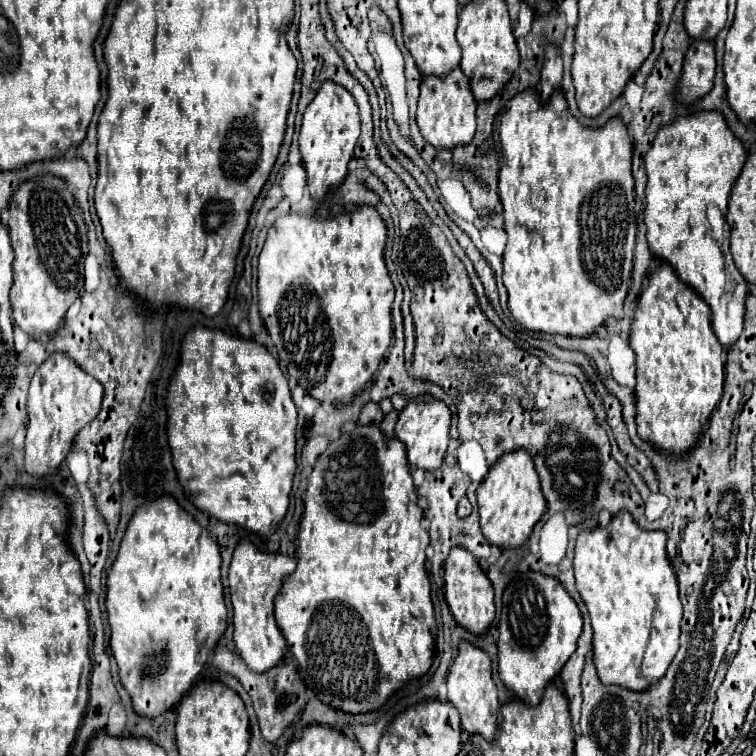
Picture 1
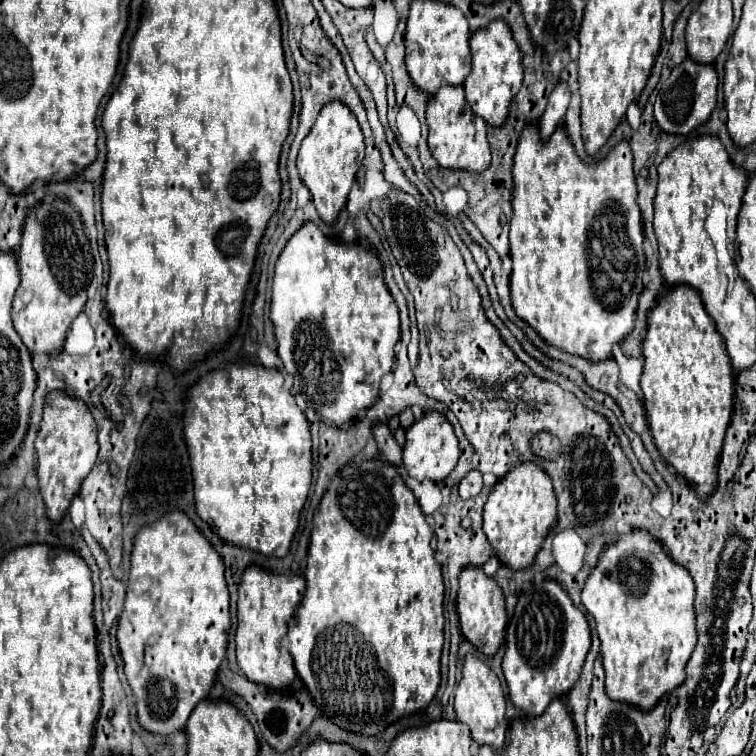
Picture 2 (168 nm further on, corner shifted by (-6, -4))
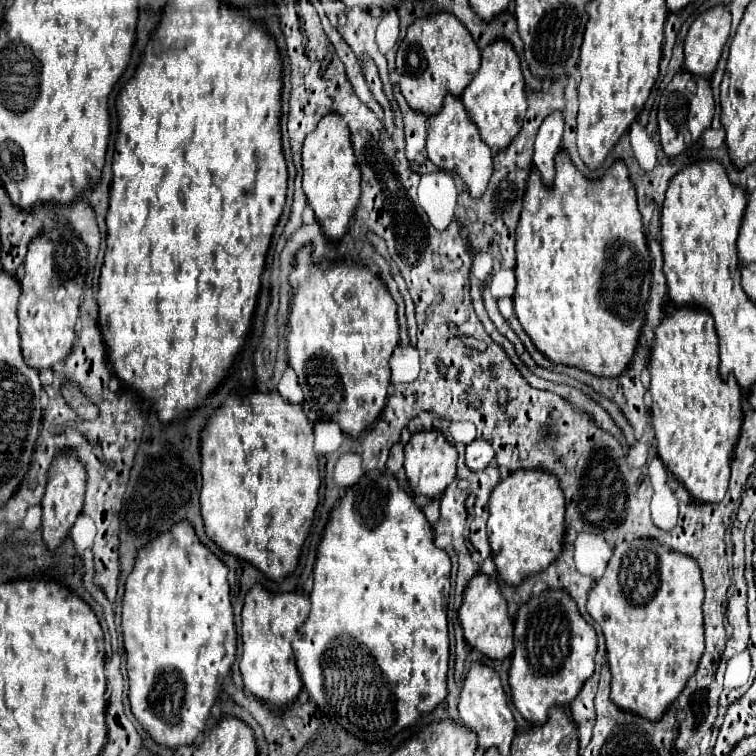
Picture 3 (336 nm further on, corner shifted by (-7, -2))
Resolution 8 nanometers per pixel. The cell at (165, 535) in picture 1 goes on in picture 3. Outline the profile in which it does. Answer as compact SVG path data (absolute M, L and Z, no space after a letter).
M177 523L167 533L155 537L145 551L137 555L135 567L131 575L127 577L125 585L125 597L123 597L123 639L125 639L125 651L127 651L127 671L129 671L129 701L131 701L131 713L141 723L141 727L151 735L151 739L165 747L181 747L181 745L193 745L197 735L201 735L209 723L211 707L215 705L215 699L221 691L221 685L225 677L231 675L231 665L235 661L237 651L237 633L233 623L233 605L229 597L229 583L227 583L227 567L199 541L193 527L189 523Z

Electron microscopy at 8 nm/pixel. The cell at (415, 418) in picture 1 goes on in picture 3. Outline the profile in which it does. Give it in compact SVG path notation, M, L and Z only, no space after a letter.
M437 429L413 433L409 443L405 445L405 473L415 495L439 499L457 477L457 451Z

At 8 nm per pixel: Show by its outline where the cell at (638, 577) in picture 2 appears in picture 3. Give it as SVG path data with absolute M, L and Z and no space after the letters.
M651 539L623 541L615 547L605 575L591 587L587 611L601 625L607 641L607 661L613 675L613 703L649 721L659 721L667 707L681 695L687 679L697 671L705 649L703 637L703 579L695 559L661 547Z

